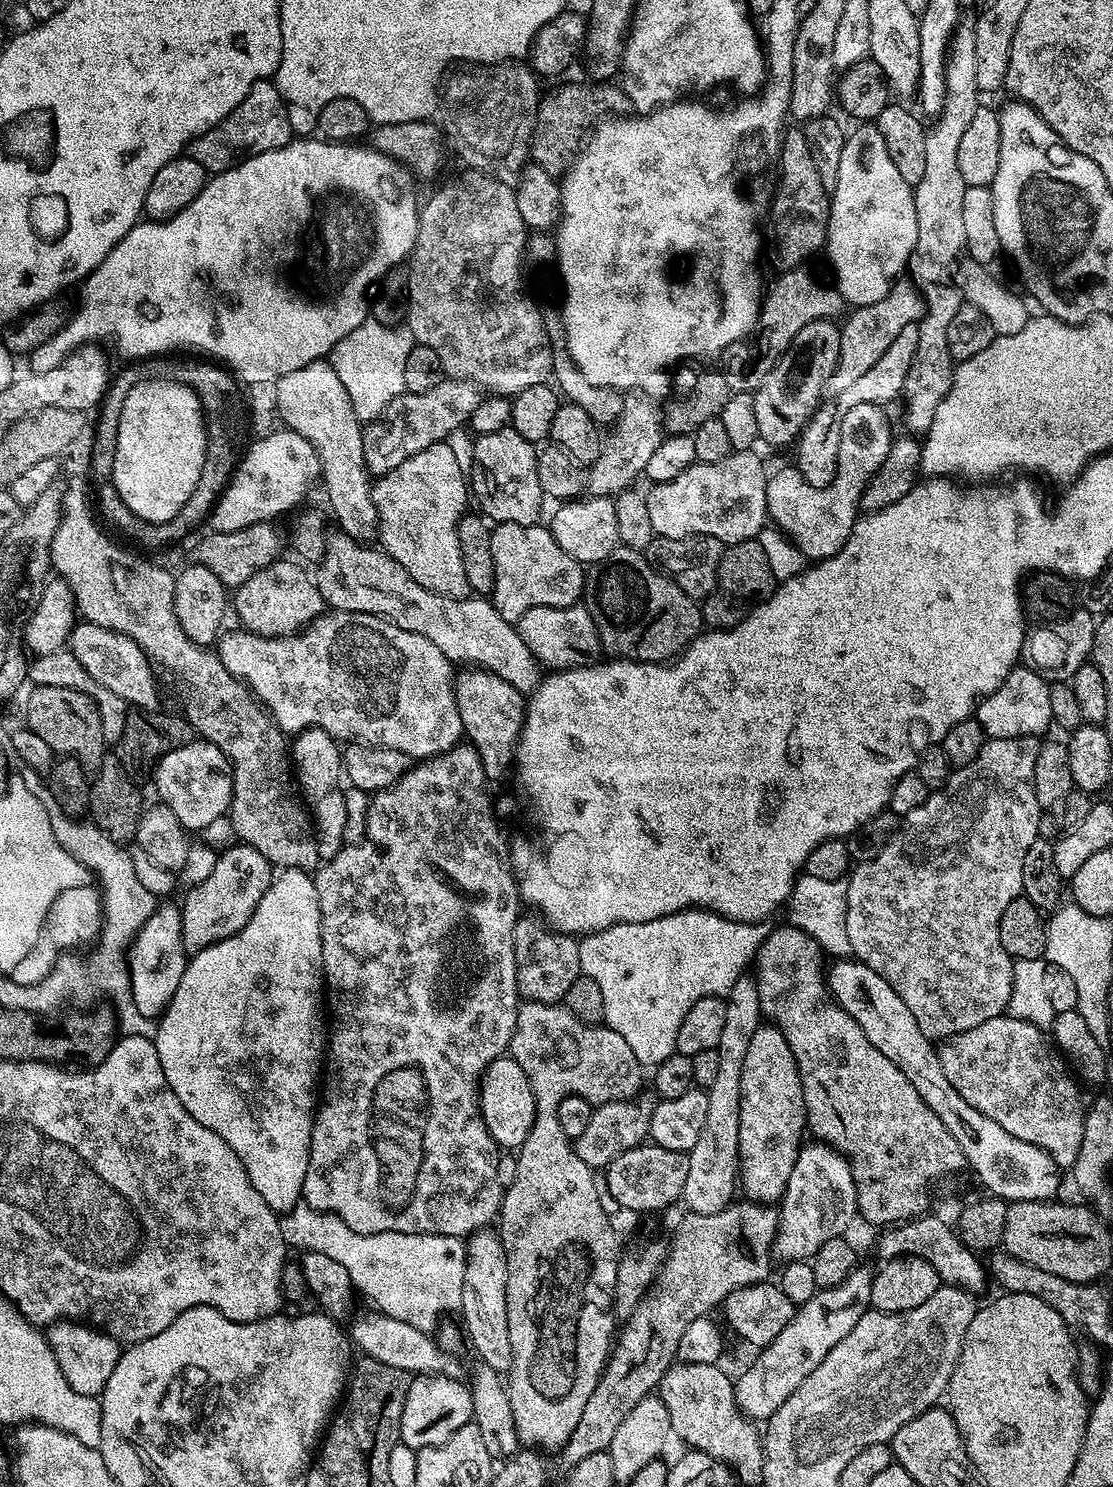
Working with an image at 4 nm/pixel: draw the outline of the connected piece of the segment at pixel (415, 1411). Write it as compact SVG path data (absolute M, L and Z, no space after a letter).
M416 1374L412 1376L410 1390L406 1394L406 1406L402 1406L399 1443L417 1449L438 1446L459 1430L473 1423L472 1390L467 1383L455 1380L452 1374Z

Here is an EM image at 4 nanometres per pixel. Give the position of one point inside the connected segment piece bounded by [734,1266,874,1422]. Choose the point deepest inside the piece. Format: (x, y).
(818, 1325)

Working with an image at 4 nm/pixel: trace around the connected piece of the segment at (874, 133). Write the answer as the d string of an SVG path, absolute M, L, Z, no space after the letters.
M875 123L861 124L864 124L861 128L847 133L842 147L837 186L830 192L826 245L828 260L836 271L834 287L845 305L852 304L856 308L886 298L894 281L907 269L918 242L913 185L898 174Z

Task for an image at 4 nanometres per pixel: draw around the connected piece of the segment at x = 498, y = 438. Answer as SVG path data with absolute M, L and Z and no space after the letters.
M512 427L482 433L475 437L470 464L470 492L480 503L479 511L496 524L540 524L540 503L546 500L538 482L537 445Z

